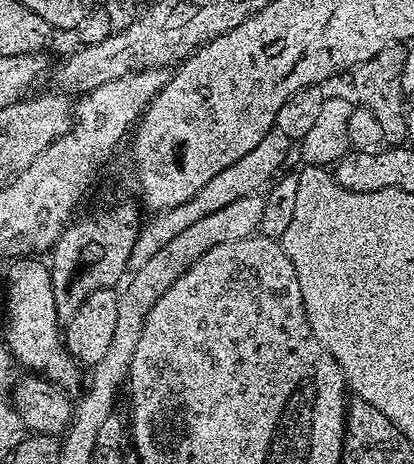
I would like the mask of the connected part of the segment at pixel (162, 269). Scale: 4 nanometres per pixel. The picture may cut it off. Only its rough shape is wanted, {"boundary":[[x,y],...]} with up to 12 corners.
{"boundary":[[264,196],[195,221],[143,259],[108,349],[131,359],[148,309],[209,248],[251,237]]}

